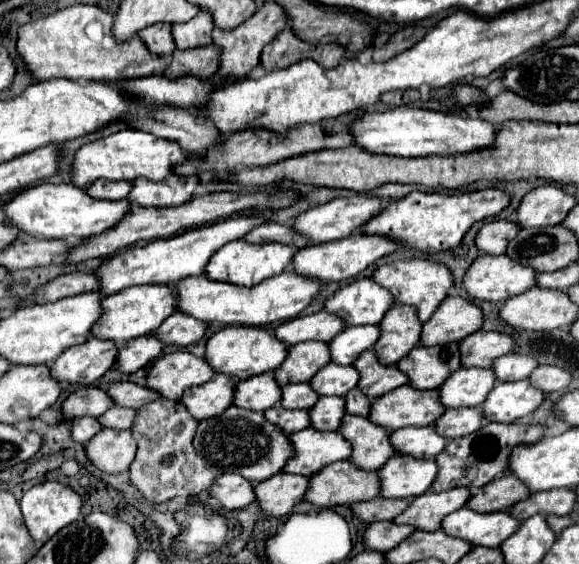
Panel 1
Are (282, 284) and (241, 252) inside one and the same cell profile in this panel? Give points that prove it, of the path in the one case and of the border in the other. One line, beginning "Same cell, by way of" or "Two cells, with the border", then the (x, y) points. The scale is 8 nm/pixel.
Two cells, with the border (204, 274), (216, 282), (252, 287), (258, 286), (265, 279), (274, 278), (275, 275), (283, 274), (283, 271), (293, 268)

